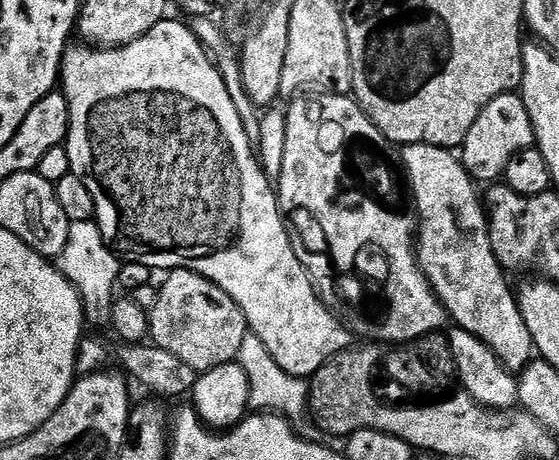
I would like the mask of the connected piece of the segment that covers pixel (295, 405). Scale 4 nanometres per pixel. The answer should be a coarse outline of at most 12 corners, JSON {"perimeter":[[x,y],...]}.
{"perimeter":[[249,333],[238,360],[250,407],[324,443],[308,410],[308,379],[286,373]]}

